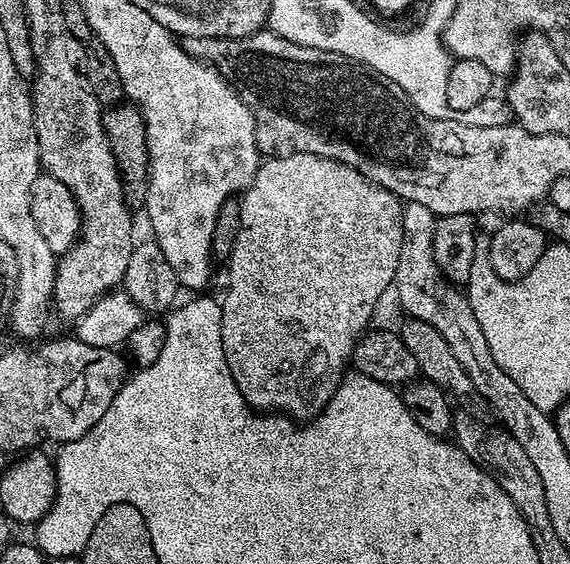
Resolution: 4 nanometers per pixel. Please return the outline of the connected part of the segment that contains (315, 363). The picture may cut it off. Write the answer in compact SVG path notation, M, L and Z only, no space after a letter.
M288 154L263 159L258 173L250 187L240 196L242 213L240 214L240 234L236 234L236 246L232 250L230 267L230 285L226 288L226 297L221 297L222 306L222 345L228 370L246 399L247 404L263 413L285 414L298 422L315 419L328 406L347 375L348 365L354 355L354 348L364 333L371 327L374 307L385 292L391 291L396 266L400 262L400 250L404 238L402 225L403 201L396 194L384 190L379 184L373 184L364 174L352 170L335 160L320 158L316 154Z

